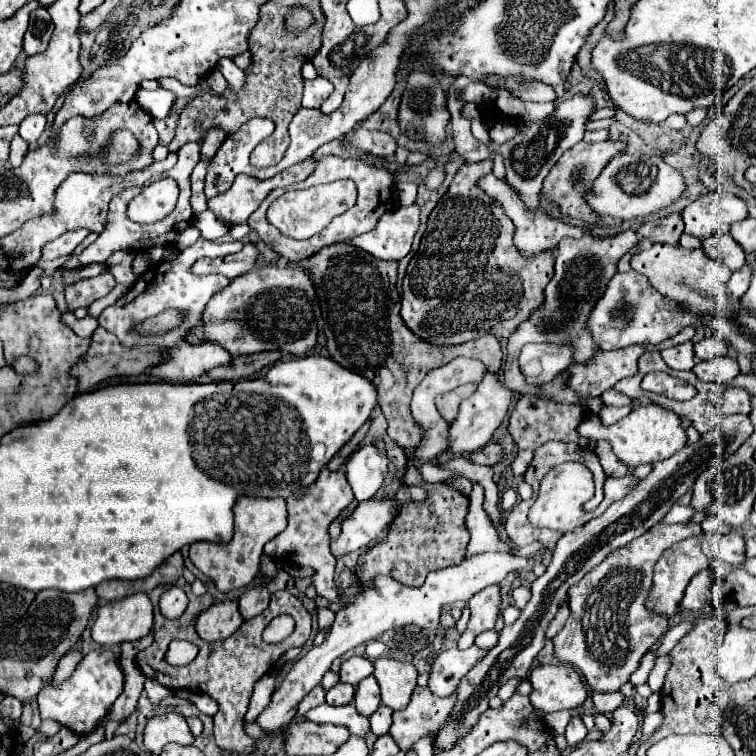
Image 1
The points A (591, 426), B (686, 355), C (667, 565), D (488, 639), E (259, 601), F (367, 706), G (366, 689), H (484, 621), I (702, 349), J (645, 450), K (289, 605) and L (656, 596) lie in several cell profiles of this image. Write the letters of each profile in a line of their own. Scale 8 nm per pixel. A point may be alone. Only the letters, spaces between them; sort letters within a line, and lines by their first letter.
A J
B
C L
D
E
F G
H
I
K

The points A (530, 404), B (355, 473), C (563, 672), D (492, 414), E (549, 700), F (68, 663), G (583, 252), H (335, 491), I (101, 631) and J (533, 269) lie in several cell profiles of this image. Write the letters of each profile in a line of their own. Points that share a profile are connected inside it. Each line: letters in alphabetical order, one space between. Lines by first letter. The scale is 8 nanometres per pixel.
A
B
C E
D
F
G
H
I
J

